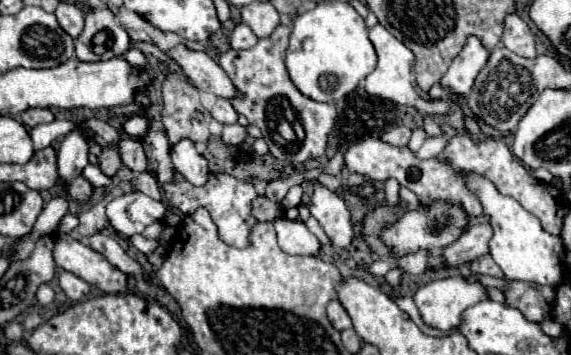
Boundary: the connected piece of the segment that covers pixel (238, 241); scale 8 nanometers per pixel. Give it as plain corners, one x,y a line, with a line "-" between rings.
176,173
176,179
174,183
166,183
164,185
164,195
166,195
166,201
180,213
184,215
190,215
194,213
198,207
206,207
214,219
214,223
218,225
218,231
220,231
220,239
228,245
234,245
234,247
246,247
248,243
248,233
250,229
256,225
256,219
250,215
250,207
252,207
252,199
258,195
254,185
252,183
246,183
246,181
240,181
232,175
224,175
224,173
216,173
210,175
208,183
202,185
202,187
194,187
190,183
186,183
186,179
182,179
180,173

